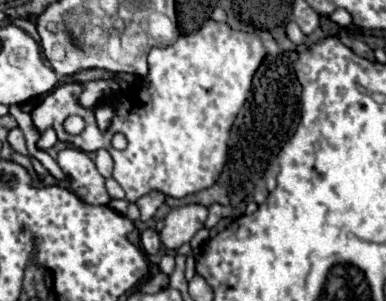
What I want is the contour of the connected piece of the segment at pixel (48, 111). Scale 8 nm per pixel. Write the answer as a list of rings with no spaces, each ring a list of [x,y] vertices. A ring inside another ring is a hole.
[[[208,20],[198,32],[182,34],[172,46],[150,50],[148,74],[142,80],[144,84],[140,84],[136,88],[136,92],[122,96],[122,100],[126,100],[128,104],[124,108],[120,108],[120,94],[116,94],[108,100],[108,102],[116,104],[116,112],[114,112],[114,118],[106,132],[102,132],[98,128],[94,108],[84,108],[78,102],[78,96],[82,92],[82,84],[78,84],[78,82],[56,86],[50,94],[46,94],[42,98],[42,102],[30,112],[32,124],[38,132],[44,132],[46,128],[54,128],[58,134],[58,140],[74,144],[76,148],[80,148],[84,152],[96,152],[98,148],[106,148],[112,154],[114,161],[112,177],[124,188],[126,198],[130,202],[136,202],[140,196],[144,196],[152,190],[158,190],[166,196],[182,198],[182,196],[200,192],[204,188],[210,188],[220,178],[220,172],[226,164],[230,128],[234,124],[238,110],[244,106],[250,96],[250,84],[254,78],[254,72],[262,64],[264,56],[266,56],[266,48],[258,36],[240,32],[240,30],[232,30],[226,22]],[[70,114],[78,114],[86,120],[86,128],[80,136],[70,136],[62,128],[62,122]],[[116,132],[122,132],[128,140],[128,146],[124,150],[114,150],[110,144],[110,138]]]

